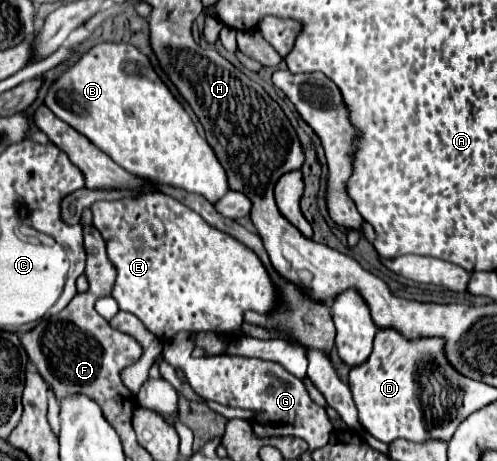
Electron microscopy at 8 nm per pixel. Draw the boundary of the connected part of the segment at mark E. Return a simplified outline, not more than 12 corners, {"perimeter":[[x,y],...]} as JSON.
{"perimeter":[[161,192],[97,202],[111,296],[159,340],[231,336],[277,292]]}

